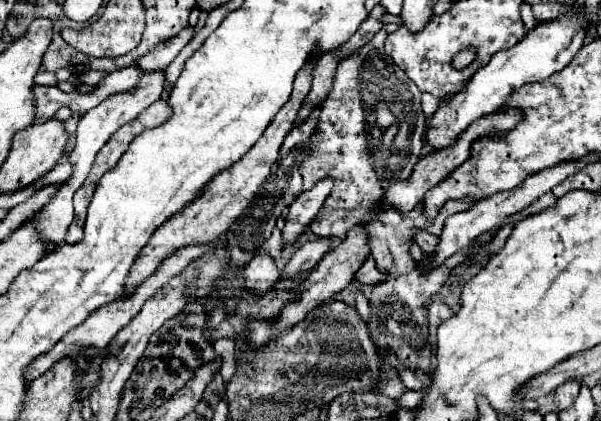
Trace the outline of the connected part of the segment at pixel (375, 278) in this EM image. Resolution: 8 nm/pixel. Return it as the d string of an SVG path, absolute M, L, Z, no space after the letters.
M369 256L363 266L357 270L355 278L361 282L361 284L367 284L367 286L377 286L381 282L385 282L389 276L387 272L381 272L377 266L375 266L375 260Z

